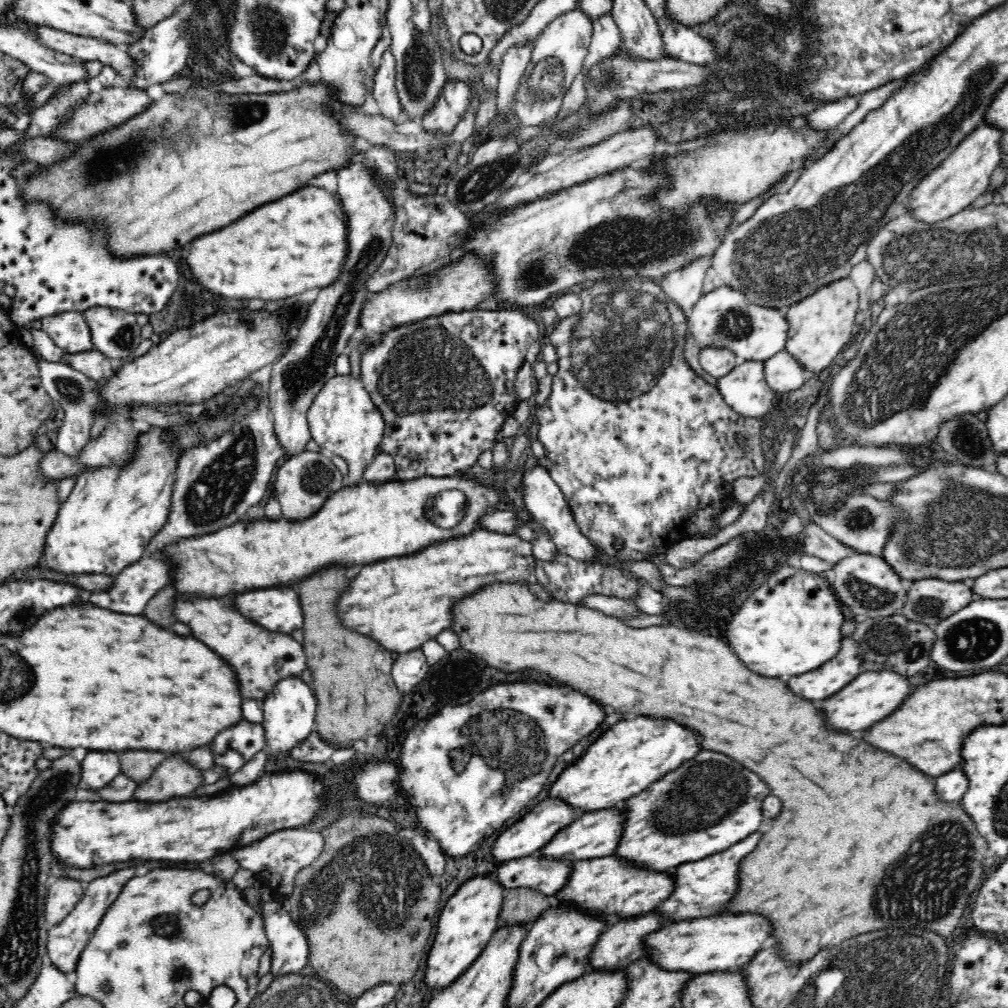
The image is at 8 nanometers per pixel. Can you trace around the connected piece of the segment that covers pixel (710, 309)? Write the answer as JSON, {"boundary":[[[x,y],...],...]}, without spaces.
{"boundary":[[[726,285],[703,294],[686,316],[689,319],[688,331],[693,332],[702,349],[710,346],[728,348],[736,355],[737,364],[745,361],[764,362],[785,350],[787,344],[789,324],[783,310],[752,304],[744,294]]]}

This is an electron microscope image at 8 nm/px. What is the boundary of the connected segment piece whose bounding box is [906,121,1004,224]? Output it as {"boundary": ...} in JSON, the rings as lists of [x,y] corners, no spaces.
{"boundary":[[[984,121],[978,125],[935,169],[925,176],[911,192],[906,208],[911,208],[917,220],[927,224],[934,224],[940,220],[962,212],[971,205],[978,196],[988,191],[990,178],[998,168],[1004,154],[1002,154],[1003,130]]]}

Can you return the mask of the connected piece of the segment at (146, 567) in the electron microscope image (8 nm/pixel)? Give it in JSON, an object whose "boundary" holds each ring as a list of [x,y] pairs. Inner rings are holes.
{"boundary":[[[144,554],[142,558],[115,576],[114,586],[108,592],[102,592],[102,594],[84,592],[80,596],[80,600],[94,602],[96,606],[102,606],[102,608],[108,608],[114,612],[122,612],[122,614],[142,614],[148,600],[154,598],[160,590],[172,583],[172,572],[174,572],[174,565],[166,557]]]}

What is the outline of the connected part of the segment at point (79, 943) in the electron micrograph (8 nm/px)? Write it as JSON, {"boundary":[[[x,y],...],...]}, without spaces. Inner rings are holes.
{"boundary":[[[122,868],[118,872],[112,872],[108,876],[96,878],[84,887],[85,891],[82,900],[74,907],[74,910],[60,922],[48,928],[47,936],[47,952],[58,969],[66,974],[73,976],[73,970],[78,964],[78,958],[90,937],[94,934],[101,918],[108,912],[108,908],[114,900],[118,898],[118,894],[122,892],[122,886],[126,886],[126,882],[130,882],[134,876],[138,876],[136,868]]]}

